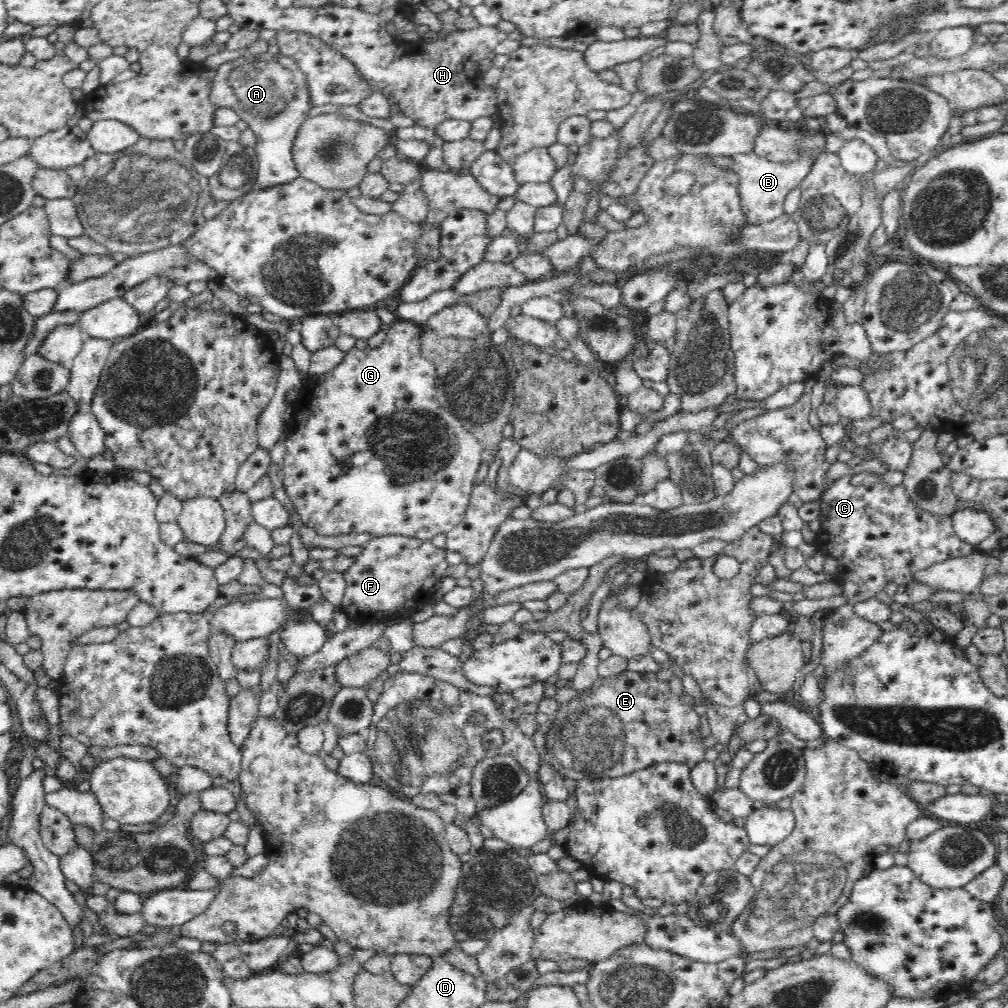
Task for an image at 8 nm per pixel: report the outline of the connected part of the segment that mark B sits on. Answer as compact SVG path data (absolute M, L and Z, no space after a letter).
M754 150L750 154L735 154L732 157L732 161L734 161L732 171L738 179L739 205L747 222L760 224L782 216L785 213L786 196L806 178L815 158L816 156L804 156L798 162L782 164L782 162L770 162L762 156L758 156Z

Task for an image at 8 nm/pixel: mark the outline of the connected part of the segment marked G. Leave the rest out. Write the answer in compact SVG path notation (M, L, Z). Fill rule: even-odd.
M397 319L387 330L384 342L376 348L365 347L360 350L356 347L349 350L334 370L324 375L311 376L305 382L304 392L300 396L296 405L298 413L292 418L292 425L288 429L288 438L286 438L283 462L283 484L287 496L292 499L301 516L305 526L314 528L322 535L335 534L362 534L368 533L374 537L381 537L389 534L404 535L420 540L431 540L436 534L446 534L449 530L456 528L464 518L466 507L468 506L469 494L471 493L476 474L482 463L482 445L475 436L467 431L462 423L456 418L452 408L450 410L442 409L436 394L440 392L440 382L436 382L436 365L424 358L420 352L420 335L422 328L417 324L406 320ZM382 462L386 462L386 472L372 472L380 470Z

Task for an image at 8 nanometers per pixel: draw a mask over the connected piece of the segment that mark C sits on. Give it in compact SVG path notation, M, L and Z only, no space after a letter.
M870 472L846 474L842 478L836 478L818 503L821 530L816 534L816 550L825 560L821 572L830 576L828 582L842 587L840 594L846 596L850 604L874 598L876 594L884 591L886 584L908 584L919 570L949 558L966 556L975 549L956 536L952 516L938 517L934 516L933 512L920 510L918 505L908 498L903 484L890 486L883 481L882 476Z

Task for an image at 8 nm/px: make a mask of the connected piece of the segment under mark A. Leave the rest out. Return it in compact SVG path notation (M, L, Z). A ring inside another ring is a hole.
M269 51L239 58L236 62L222 64L216 69L214 86L210 99L218 105L232 107L237 112L241 112L242 118L248 123L248 127L255 132L257 144L254 147L256 158L258 159L258 176L251 190L264 190L264 188L274 188L282 186L300 178L300 171L295 167L293 161L292 145L296 138L300 125L308 118L309 96L307 86L305 86L305 76L300 72L296 62L282 56L280 52L273 54Z

